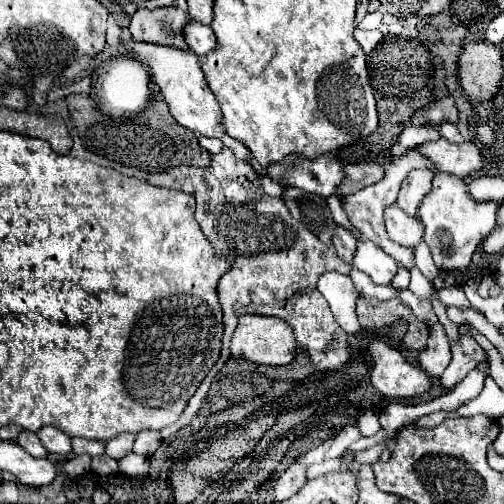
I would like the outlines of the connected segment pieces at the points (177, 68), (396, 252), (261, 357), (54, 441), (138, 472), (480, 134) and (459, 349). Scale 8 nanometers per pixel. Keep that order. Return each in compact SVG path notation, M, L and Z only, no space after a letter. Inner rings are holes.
M123 42L129 50L133 50L133 56L139 58L143 64L149 66L149 72L155 80L155 84L161 88L161 94L165 98L165 102L169 104L169 110L173 114L173 118L189 128L191 132L195 132L197 136L205 136L205 138L219 138L223 142L225 148L233 150L233 156L237 156L237 160L241 162L251 162L253 154L249 152L249 146L241 140L231 138L223 126L221 126L221 110L219 104L205 80L205 74L199 68L199 58L191 52L191 50L179 50L179 48L169 48L169 46L157 46L157 44L147 44L147 42Z
M401 160L401 162L393 164L393 166L385 172L385 178L379 180L377 184L371 184L371 186L367 186L367 188L355 192L355 194L349 194L349 196L343 196L343 198L341 198L343 210L347 212L351 224L361 232L361 236L367 238L367 240L371 240L371 242L375 242L375 244L377 244L379 248L383 248L389 256L393 256L399 266L405 266L405 268L415 266L415 264L413 264L413 252L411 252L411 250L405 250L405 248L401 248L401 246L397 246L397 244L393 244L393 242L389 240L387 230L385 230L385 224L383 224L383 212L385 212L385 208L389 208L389 204L395 204L399 186L401 186L401 182L405 180L405 176L407 176L409 172L411 172L411 160Z
M245 314L239 318L239 324L235 328L235 334L231 338L231 356L241 356L253 364L265 364L265 366L283 366L289 364L295 356L295 338L287 322L273 316L259 316L259 314Z
M43 426L39 432L37 432L39 440L43 442L43 446L51 452L51 454L69 454L71 452L71 446L69 446L69 436L63 434L59 428L55 426Z
M129 452L119 460L119 470L127 476L147 476L149 474L149 458Z
M477 124L475 128L475 142L481 144L483 148L491 148L495 144L495 134L489 124Z
M459 336L457 344L451 342L451 352L453 352L451 364L439 378L443 390L455 388L455 384L459 384L477 362L483 362L487 358L485 350L471 336Z

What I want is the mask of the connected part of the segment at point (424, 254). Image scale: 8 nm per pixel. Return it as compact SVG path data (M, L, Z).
M421 242L421 244L417 246L417 250L415 250L415 262L417 262L417 268L419 268L422 274L429 280L433 281L437 277L439 270L435 264L433 264L431 252L429 252L429 248L425 246L425 242Z

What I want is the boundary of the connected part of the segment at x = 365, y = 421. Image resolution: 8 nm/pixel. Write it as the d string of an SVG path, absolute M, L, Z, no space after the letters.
M363 410L359 420L357 420L357 426L361 430L363 436L373 436L381 430L381 424L379 424L379 414L375 410Z

